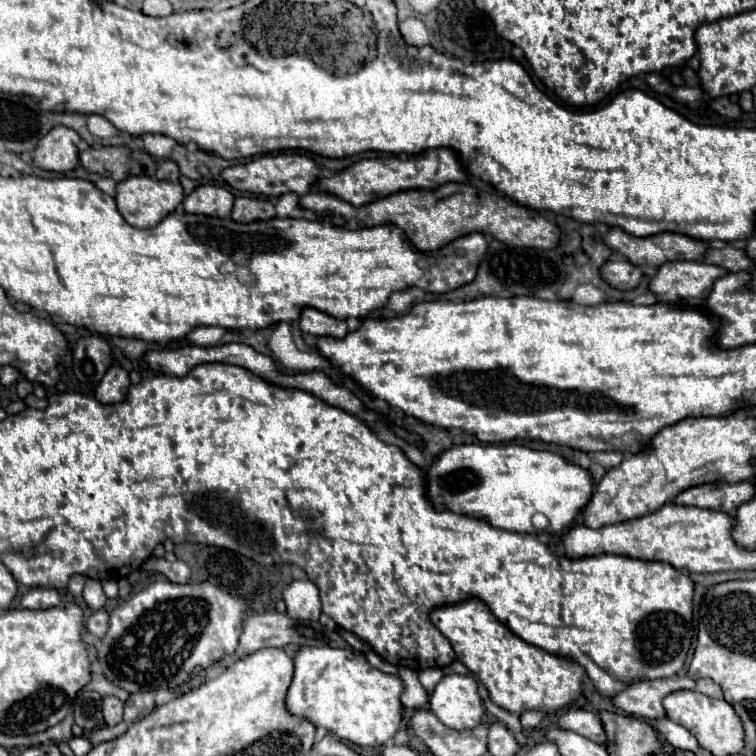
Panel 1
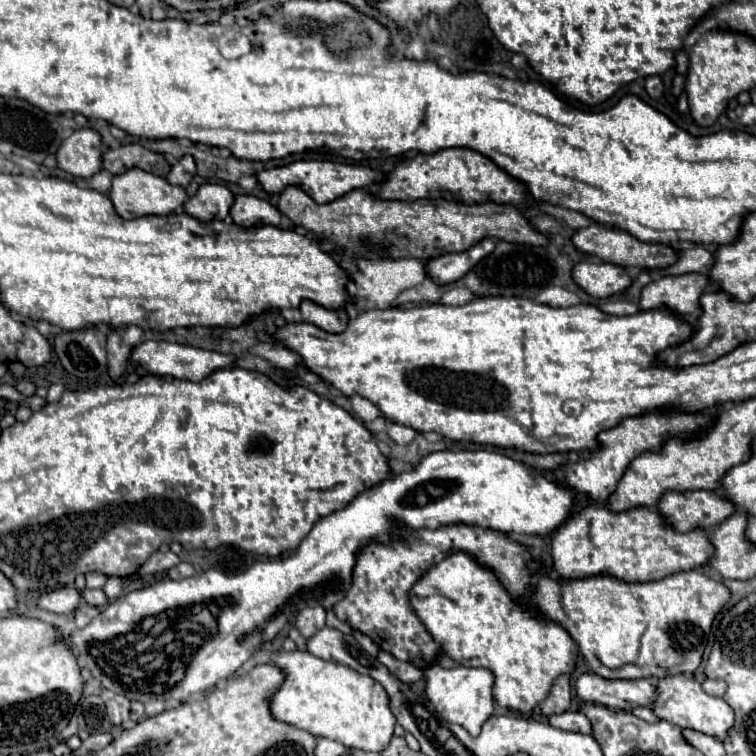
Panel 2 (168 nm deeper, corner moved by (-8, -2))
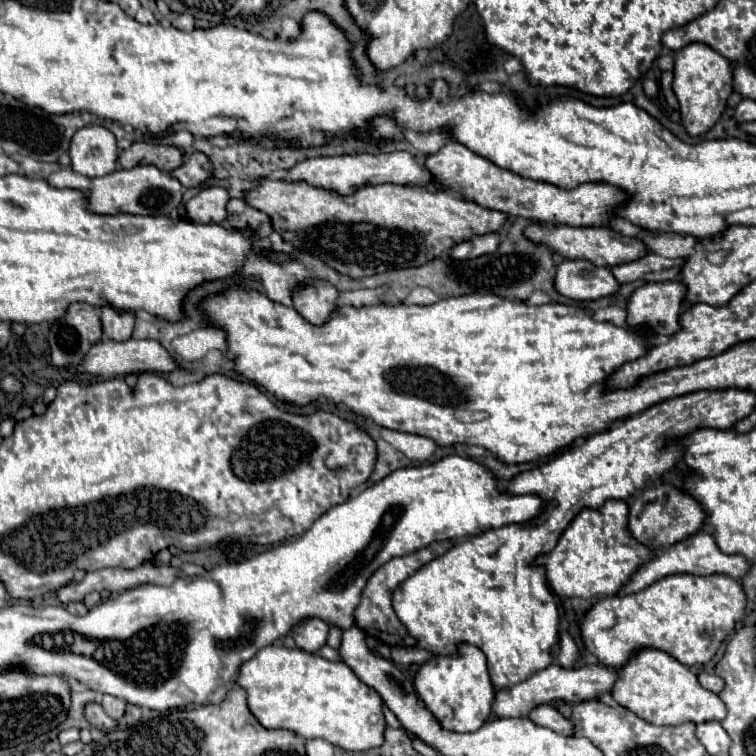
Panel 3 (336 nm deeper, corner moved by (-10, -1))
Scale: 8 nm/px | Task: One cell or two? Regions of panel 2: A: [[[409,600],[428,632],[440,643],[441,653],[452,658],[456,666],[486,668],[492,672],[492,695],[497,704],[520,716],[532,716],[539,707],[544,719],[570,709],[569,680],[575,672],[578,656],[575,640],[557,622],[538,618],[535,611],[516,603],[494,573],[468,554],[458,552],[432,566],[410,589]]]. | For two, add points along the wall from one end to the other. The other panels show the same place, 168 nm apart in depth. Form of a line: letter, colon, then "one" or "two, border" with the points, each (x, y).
A: two, border (569, 675), (567, 673), (561, 675), (551, 685), (549, 692), (539, 706)

